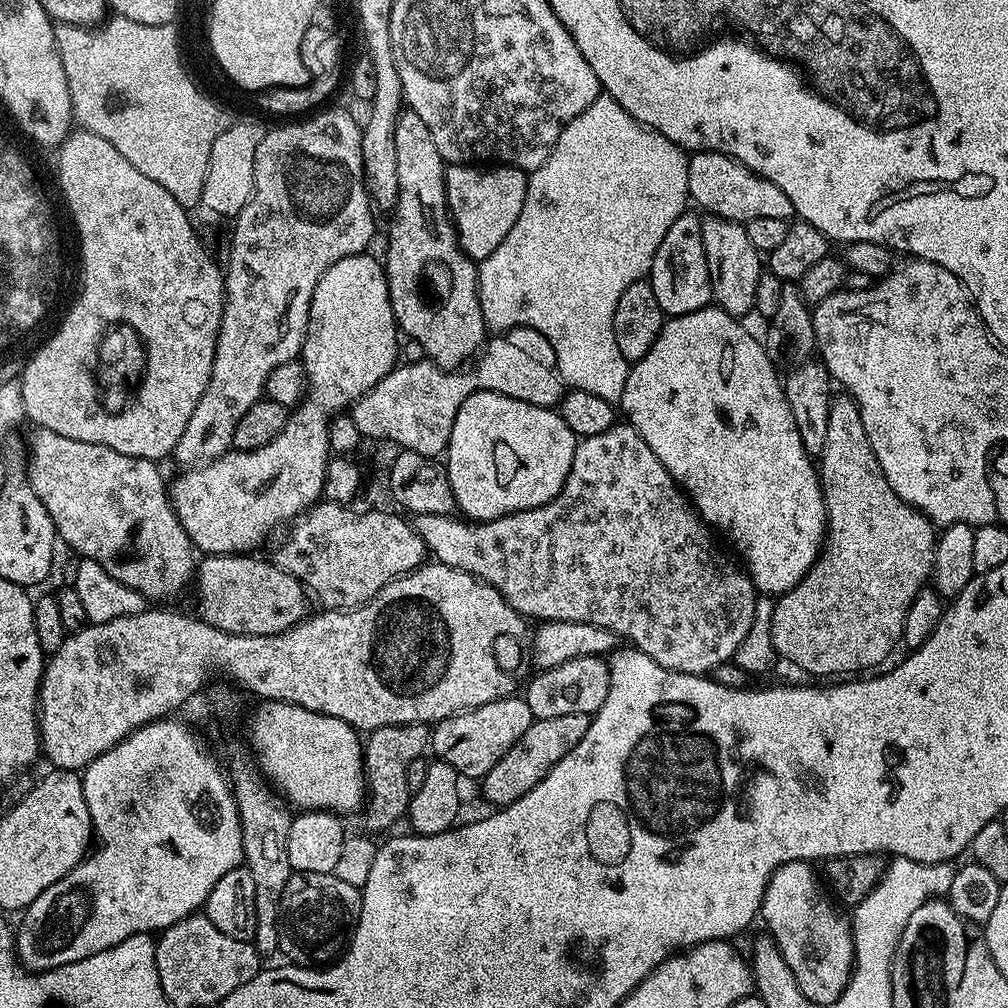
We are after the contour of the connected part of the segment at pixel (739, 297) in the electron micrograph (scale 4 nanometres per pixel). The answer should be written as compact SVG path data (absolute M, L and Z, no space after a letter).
M708 216L701 219L702 250L706 250L706 266L712 283L712 300L715 307L723 312L729 312L734 317L744 318L747 312L751 313L756 307L754 290L758 290L758 278L762 271L762 256L754 250L750 238L746 238L744 225L736 224L732 220L724 220L721 216Z

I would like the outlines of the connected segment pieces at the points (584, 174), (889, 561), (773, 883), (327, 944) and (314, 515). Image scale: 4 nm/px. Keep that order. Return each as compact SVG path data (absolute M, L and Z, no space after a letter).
M602 94L594 98L594 102L590 102L590 106L582 110L582 114L578 114L578 118L574 118L565 126L546 162L542 162L542 166L538 166L528 176L522 214L518 214L518 222L514 222L510 234L502 238L502 246L498 246L498 250L494 250L494 254L490 254L485 260L479 261L480 305L485 325L491 331L493 328L492 332L496 334L507 333L507 328L533 328L538 335L544 336L545 342L552 347L552 352L556 355L554 367L564 379L565 385L586 390L586 394L598 394L598 398L619 402L626 386L630 361L622 358L622 350L618 350L618 342L614 342L614 310L618 310L618 298L622 298L622 290L626 290L630 282L638 282L651 273L654 254L662 238L666 238L666 230L670 230L670 226L674 226L674 222L689 207L688 158L689 153L685 149L670 142L670 138L666 138L662 133L639 124L614 97Z
M847 394L837 395L830 404L830 423L826 429L826 446L818 458L818 471L820 488L824 492L824 509L828 515L826 543L816 564L802 578L802 582L798 582L796 588L791 588L789 592L784 593L773 603L770 634L774 638L774 650L781 661L789 660L794 667L801 668L802 671L809 672L812 676L844 678L849 674L864 674L869 670L879 669L881 667L879 664L895 650L896 644L898 648L904 634L906 610L910 610L910 602L919 594L920 589L929 583L932 575L938 532L931 520L927 520L918 509L911 508L909 504L902 502L902 498L898 498L898 494L894 494L894 490L890 490L890 482L886 482L886 478L882 474L882 466L878 466L878 458L874 458L872 447L866 438L866 426L862 426L862 418L856 401Z
M799 860L774 870L760 904L760 916L782 958L786 958L786 966L794 970L802 994L810 1002L828 1006L845 995L856 955L849 917L835 908L833 897L812 868L815 867L809 861Z
M293 872L286 882L286 890L282 890L280 899L280 917L278 926L279 955L284 955L285 961L296 966L327 966L337 959L347 949L348 943L356 933L356 924L360 921L362 910L361 889L356 888L348 880L343 880L336 872L326 874L310 874L309 872Z
M317 502L308 509L307 512L303 513L291 525L292 528L288 532L288 537L281 542L276 548L276 556L274 555L274 563L278 565L282 570L286 570L294 578L298 578L300 583L304 585L305 589L313 597L316 596L321 600L323 607L328 610L347 610L349 608L359 608L360 605L368 603L377 596L378 593L383 590L390 581L396 580L399 576L406 575L407 572L414 572L421 564L425 563L426 560L426 549L423 539L417 534L411 523L403 515L395 516L392 512L355 512L355 507L345 506L343 504L330 504L327 502Z

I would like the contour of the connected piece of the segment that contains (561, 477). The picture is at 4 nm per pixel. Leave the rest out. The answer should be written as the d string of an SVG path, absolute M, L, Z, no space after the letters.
M493 392L470 394L470 398L466 398L466 402L462 402L458 410L458 418L454 418L446 449L446 467L457 509L469 521L483 522L550 502L560 493L570 474L577 443L578 438L572 433L570 426L566 426L559 411L530 406L530 402L518 402L518 398L506 398Z

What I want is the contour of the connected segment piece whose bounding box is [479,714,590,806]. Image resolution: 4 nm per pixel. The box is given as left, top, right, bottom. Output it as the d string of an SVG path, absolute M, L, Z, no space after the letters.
M586 714L533 719L530 730L526 730L526 734L522 734L522 738L518 738L518 742L514 742L514 746L510 746L510 750L506 750L506 754L502 754L502 758L498 758L479 781L481 794L492 806L513 804L522 798L522 794L530 794L530 790L534 790L534 786L538 786L538 782L542 782L542 778L546 778L546 774L550 774L550 770L554 770L554 766L558 766L558 762L562 762L578 742L582 742L582 738L586 738L589 723L590 717Z

